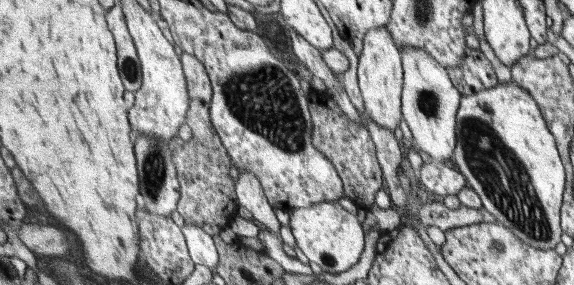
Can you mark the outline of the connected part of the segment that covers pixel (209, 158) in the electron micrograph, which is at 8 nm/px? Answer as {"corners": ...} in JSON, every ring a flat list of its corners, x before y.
{"corners":[[182,52,181,56,191,99,187,125,191,129,192,138,172,152,181,183,178,213,185,221,203,228,211,236,219,236,225,227,229,228,239,209,236,183,231,179,232,160,211,120,213,87,209,84,205,65,189,53]]}

